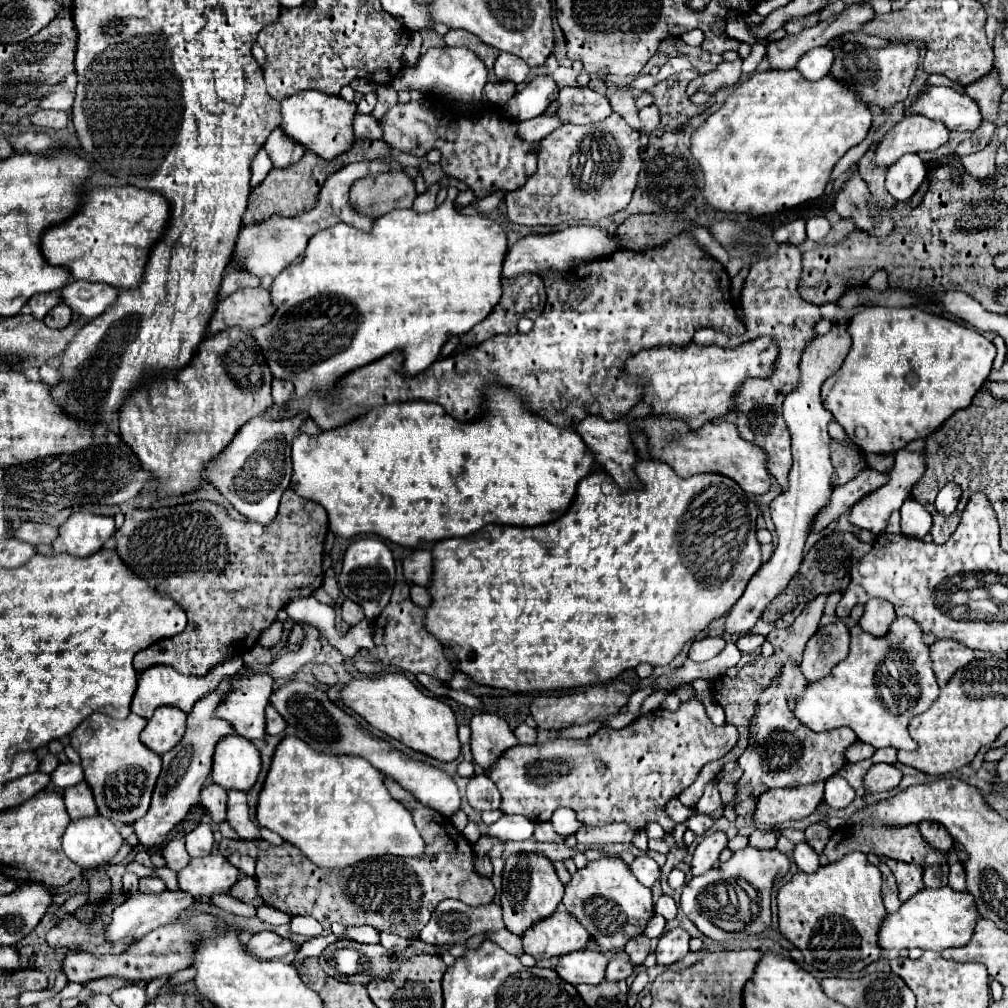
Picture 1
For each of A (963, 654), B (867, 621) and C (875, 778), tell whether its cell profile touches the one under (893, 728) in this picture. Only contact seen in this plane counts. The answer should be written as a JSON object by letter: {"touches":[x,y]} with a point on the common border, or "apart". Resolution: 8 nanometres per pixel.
{"A":{"touches":[933,666]},"B":{"touches":[876,635]},"C":"apart"}

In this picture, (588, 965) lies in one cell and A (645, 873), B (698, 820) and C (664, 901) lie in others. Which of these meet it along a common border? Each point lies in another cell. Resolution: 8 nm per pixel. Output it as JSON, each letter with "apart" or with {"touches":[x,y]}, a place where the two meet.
{"A":"apart","B":"apart","C":"apart"}

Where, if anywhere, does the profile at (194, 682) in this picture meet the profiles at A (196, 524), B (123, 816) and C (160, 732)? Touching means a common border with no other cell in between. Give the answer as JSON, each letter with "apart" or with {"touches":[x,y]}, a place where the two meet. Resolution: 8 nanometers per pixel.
{"A":{"touches":[190,675]},"B":{"touches":[138,715]},"C":{"touches":[168,705]}}

